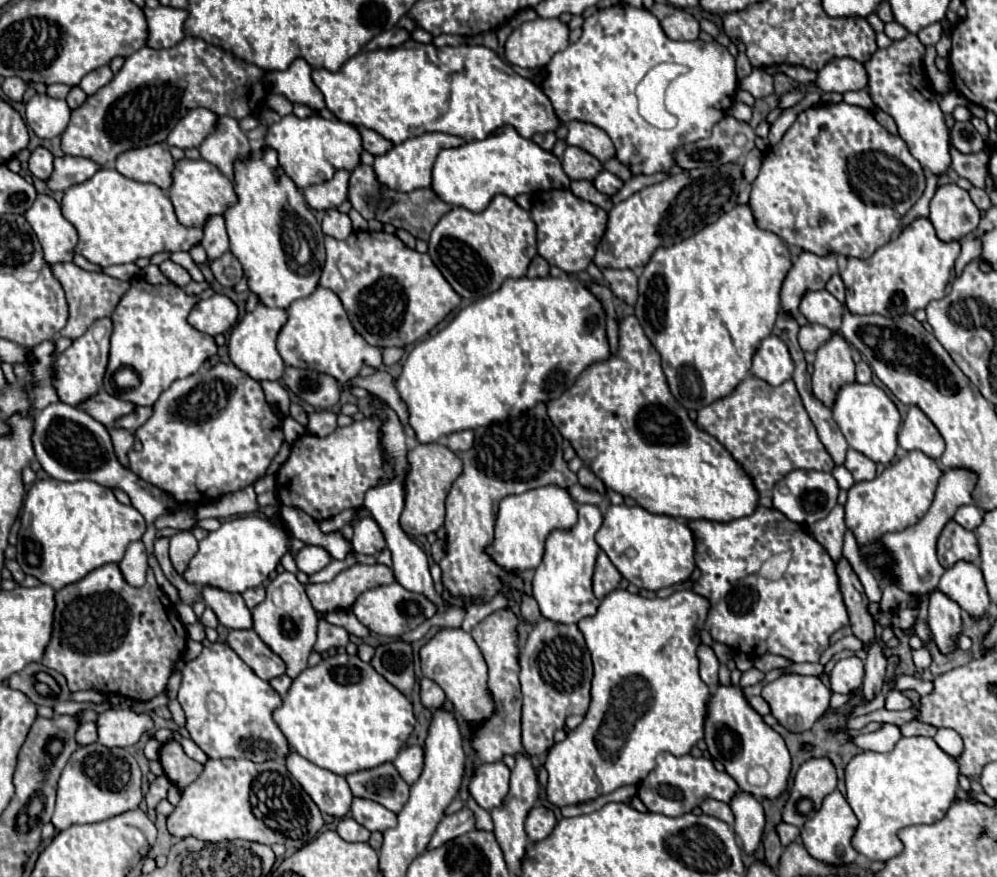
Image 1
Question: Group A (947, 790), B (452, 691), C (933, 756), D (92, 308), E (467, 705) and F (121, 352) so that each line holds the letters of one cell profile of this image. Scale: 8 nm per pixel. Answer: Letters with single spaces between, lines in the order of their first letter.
A C
B E
D
F

